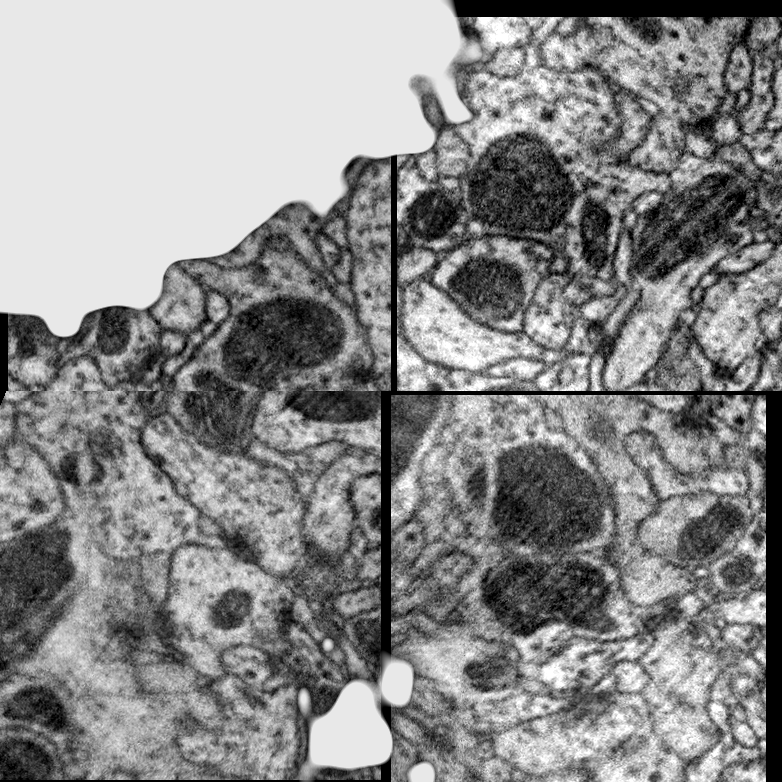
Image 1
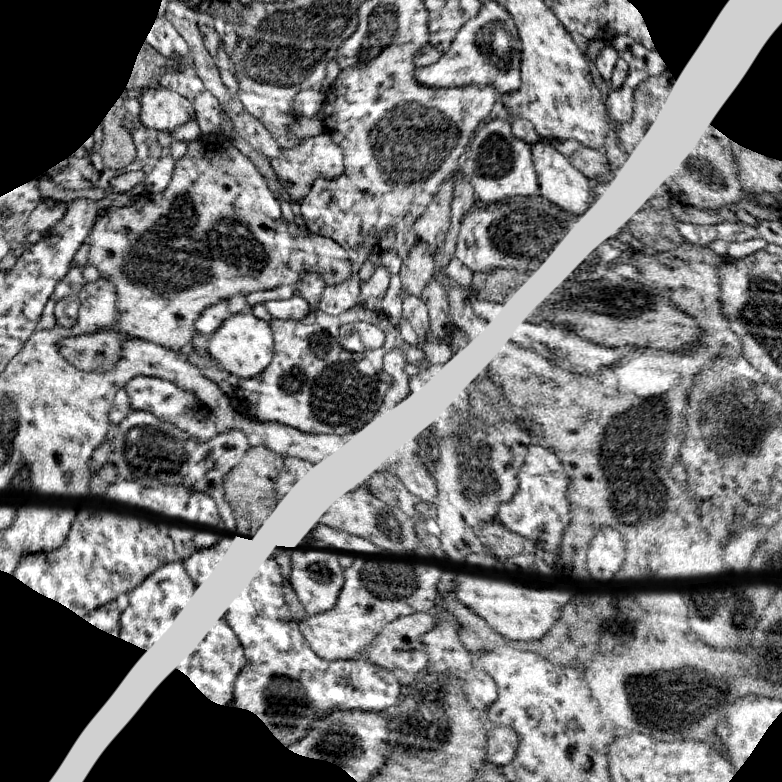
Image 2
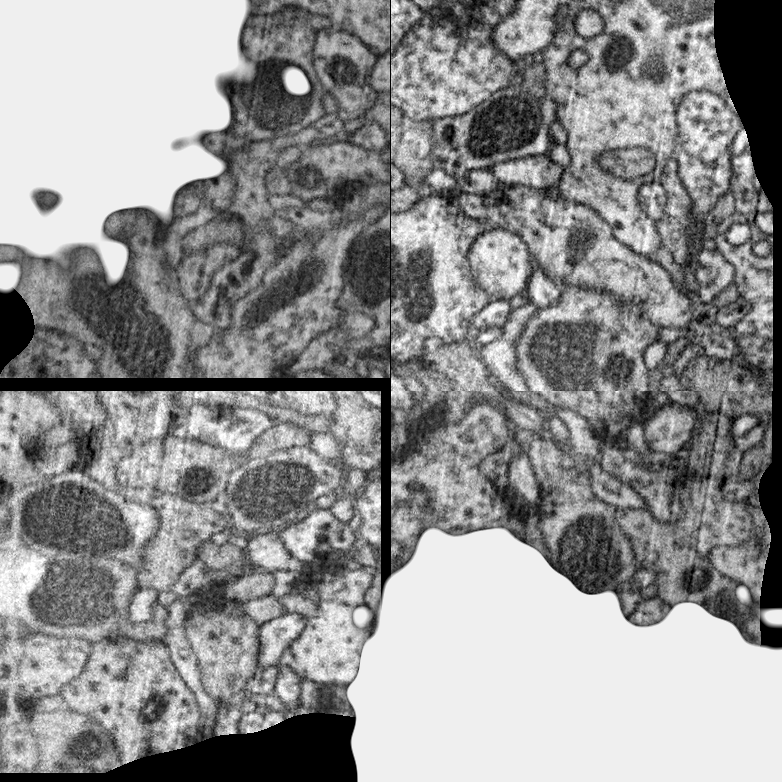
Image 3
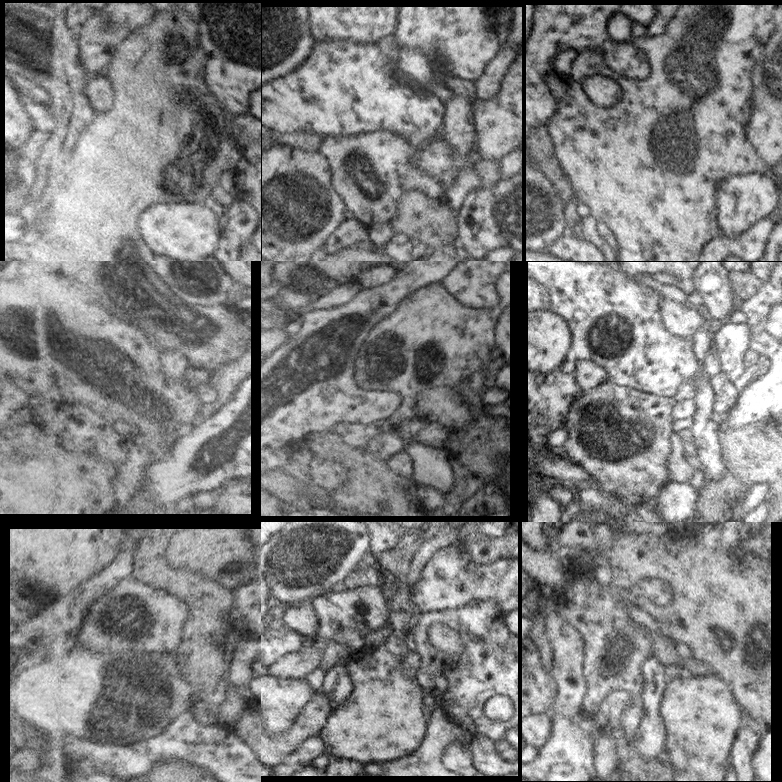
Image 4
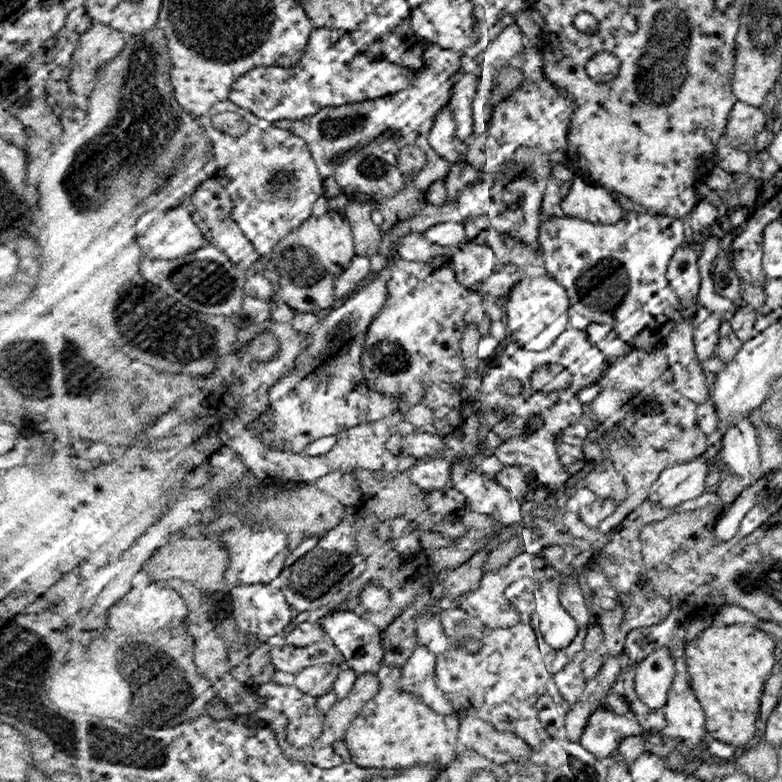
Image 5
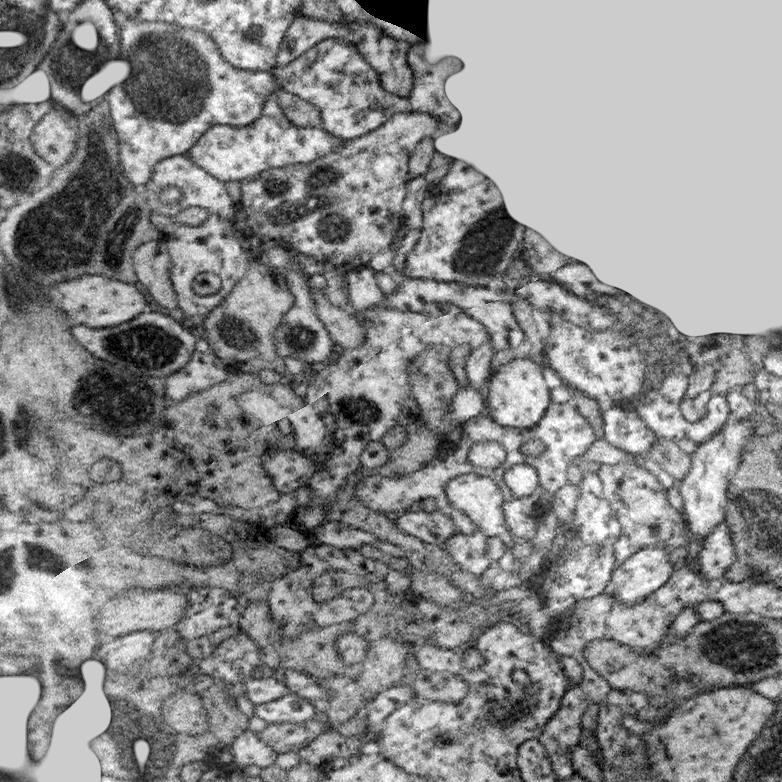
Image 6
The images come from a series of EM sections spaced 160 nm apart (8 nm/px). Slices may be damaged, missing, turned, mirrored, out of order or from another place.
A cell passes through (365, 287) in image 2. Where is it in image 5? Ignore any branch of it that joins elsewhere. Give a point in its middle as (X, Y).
(510, 507)

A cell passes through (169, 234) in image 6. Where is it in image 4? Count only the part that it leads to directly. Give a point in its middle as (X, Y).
(292, 194)

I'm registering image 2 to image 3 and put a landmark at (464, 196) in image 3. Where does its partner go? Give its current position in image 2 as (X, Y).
(235, 408)

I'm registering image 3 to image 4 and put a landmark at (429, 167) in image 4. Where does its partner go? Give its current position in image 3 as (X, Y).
(409, 82)

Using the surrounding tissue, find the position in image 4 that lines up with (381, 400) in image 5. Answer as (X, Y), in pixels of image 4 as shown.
(365, 401)

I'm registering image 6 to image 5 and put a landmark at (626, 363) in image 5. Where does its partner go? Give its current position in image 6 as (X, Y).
(601, 435)

